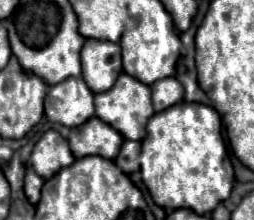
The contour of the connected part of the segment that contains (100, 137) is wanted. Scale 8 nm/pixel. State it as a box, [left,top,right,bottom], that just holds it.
[68,118,122,158]

